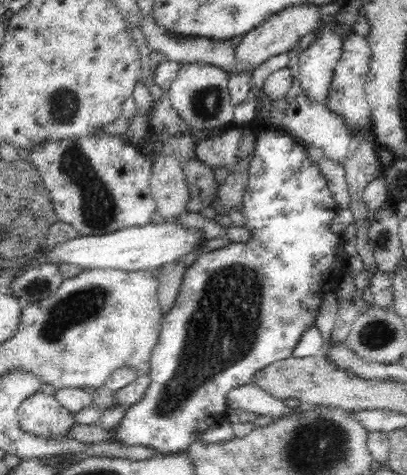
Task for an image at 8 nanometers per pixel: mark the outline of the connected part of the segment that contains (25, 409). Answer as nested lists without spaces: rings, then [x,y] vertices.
[[[39,391],[23,400],[18,407],[21,429],[47,439],[67,437],[67,431],[75,423],[74,414],[65,409],[54,395]]]

